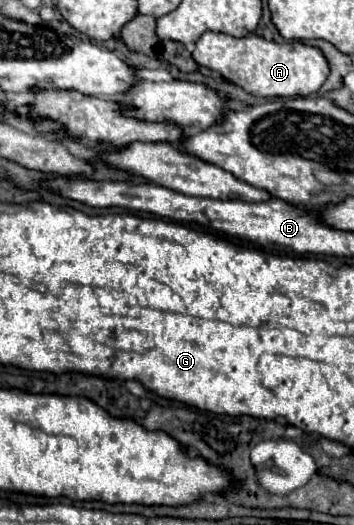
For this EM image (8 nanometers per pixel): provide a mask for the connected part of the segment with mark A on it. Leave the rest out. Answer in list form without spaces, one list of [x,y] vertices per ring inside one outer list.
[[[205,31],[195,43],[191,57],[197,65],[221,73],[227,81],[257,97],[313,97],[329,75],[329,65],[317,47],[303,45],[301,41],[275,43],[255,33],[235,39],[225,33]]]

